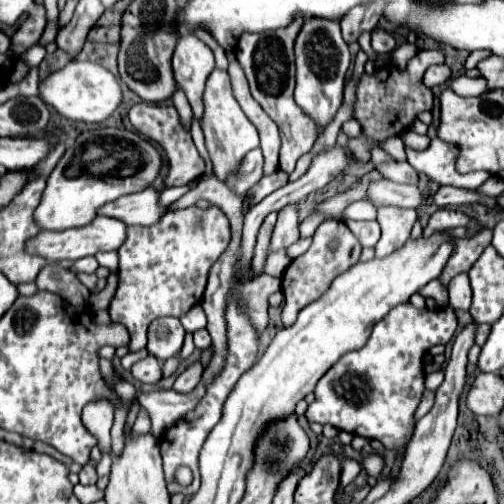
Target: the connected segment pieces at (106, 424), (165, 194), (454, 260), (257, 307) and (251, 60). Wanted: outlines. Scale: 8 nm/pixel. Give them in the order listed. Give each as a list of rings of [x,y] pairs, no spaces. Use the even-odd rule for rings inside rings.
[[[108,401],[90,403],[84,407],[82,421],[86,429],[98,439],[98,447],[110,453],[110,427],[112,427],[114,407]]]
[[[188,185],[163,189],[160,192],[160,203],[162,203],[162,205],[171,205],[189,190],[190,187]]]
[[[484,229],[474,239],[452,239],[454,251],[452,251],[452,257],[448,259],[442,275],[438,277],[438,281],[448,289],[450,281],[456,275],[470,271],[472,263],[476,263],[476,259],[484,251],[484,247],[490,243],[490,239],[492,239],[492,231],[490,229]]]
[[[270,275],[254,277],[248,283],[248,287],[240,291],[244,299],[248,299],[248,311],[258,331],[264,331],[268,325],[268,297],[276,291],[280,291],[280,279],[270,277]]]
[[[294,19],[284,29],[278,31],[264,31],[264,33],[244,33],[236,45],[236,59],[240,61],[248,83],[252,97],[260,103],[260,107],[266,111],[266,115],[278,125],[282,147],[280,147],[280,169],[286,173],[292,173],[296,167],[296,161],[300,155],[306,155],[312,151],[312,145],[316,141],[316,125],[312,119],[308,119],[300,107],[294,103],[294,83],[296,83],[296,63],[294,63],[294,39],[300,33],[302,21]]]

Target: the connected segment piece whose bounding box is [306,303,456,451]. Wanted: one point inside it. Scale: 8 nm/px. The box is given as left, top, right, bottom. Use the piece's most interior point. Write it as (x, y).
(384, 379)

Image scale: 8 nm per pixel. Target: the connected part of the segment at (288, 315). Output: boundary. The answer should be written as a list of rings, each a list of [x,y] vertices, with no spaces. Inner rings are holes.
[[[324,221],[316,229],[314,241],[312,241],[310,249],[306,251],[306,255],[300,255],[298,259],[294,259],[288,265],[288,269],[286,269],[284,277],[282,277],[282,293],[284,293],[282,323],[284,323],[284,327],[288,327],[288,325],[292,325],[296,321],[296,315],[300,313],[300,309],[304,309],[306,305],[320,299],[320,295],[324,295],[324,291],[328,291],[328,287],[332,285],[332,281],[338,275],[342,275],[346,269],[356,265],[360,253],[362,253],[362,245],[360,245],[360,241],[354,237],[354,233],[348,229],[348,225],[344,221]],[[332,239],[338,241],[336,251],[328,249],[328,243]]]

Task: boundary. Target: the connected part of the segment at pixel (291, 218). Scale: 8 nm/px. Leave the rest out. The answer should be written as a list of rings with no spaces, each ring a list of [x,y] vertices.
[[[288,203],[286,207],[282,207],[278,211],[278,221],[272,233],[272,241],[270,241],[270,251],[282,249],[282,247],[290,247],[294,241],[298,241],[300,233],[298,233],[298,203]]]

